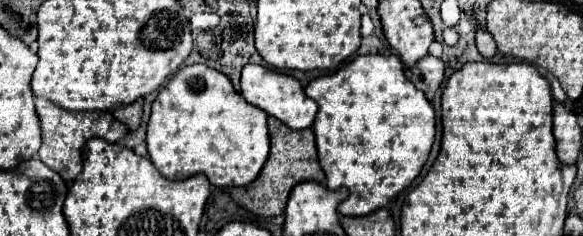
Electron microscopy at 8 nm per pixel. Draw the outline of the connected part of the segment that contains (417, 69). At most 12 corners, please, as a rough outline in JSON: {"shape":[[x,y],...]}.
{"shape":[[425,56],[405,74],[433,100],[445,78],[445,62]]}

